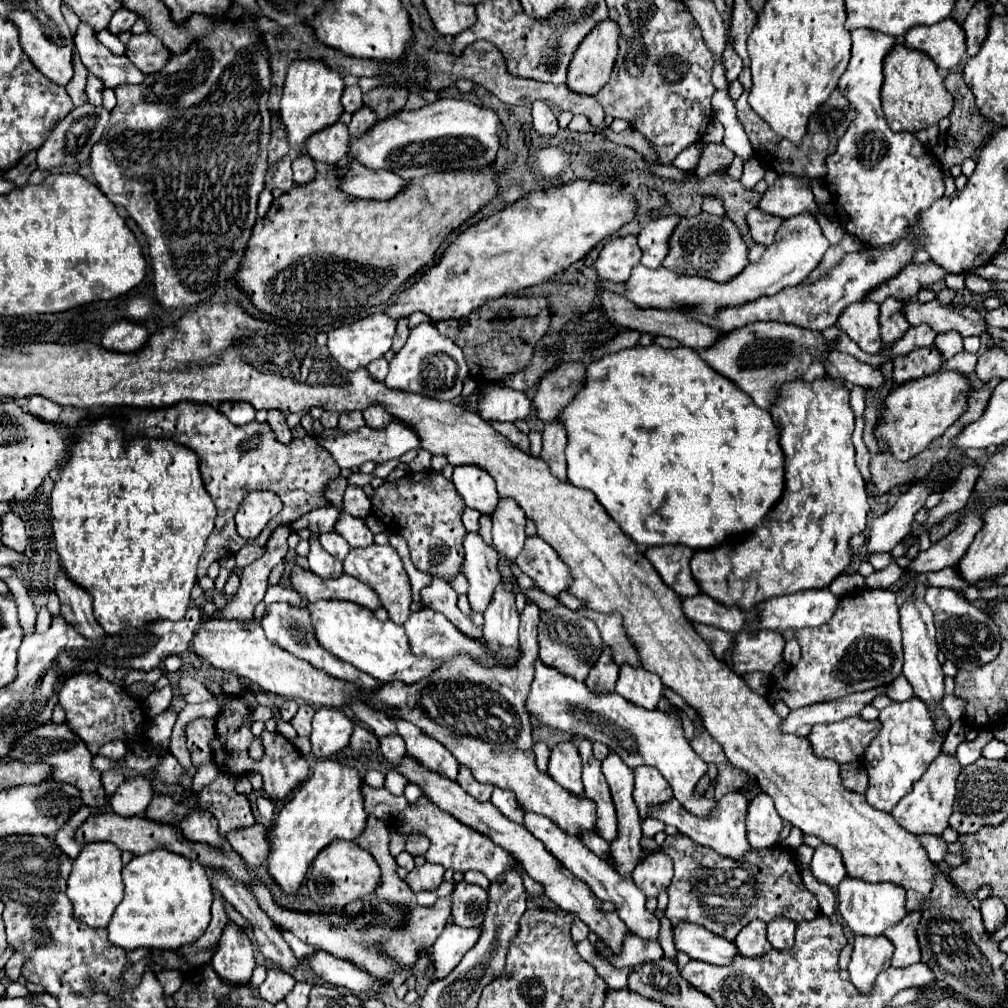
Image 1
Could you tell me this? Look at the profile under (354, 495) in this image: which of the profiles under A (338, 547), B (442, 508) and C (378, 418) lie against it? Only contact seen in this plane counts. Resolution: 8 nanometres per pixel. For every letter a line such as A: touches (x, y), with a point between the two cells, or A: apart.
A: apart
B: touches (370, 504)
C: apart

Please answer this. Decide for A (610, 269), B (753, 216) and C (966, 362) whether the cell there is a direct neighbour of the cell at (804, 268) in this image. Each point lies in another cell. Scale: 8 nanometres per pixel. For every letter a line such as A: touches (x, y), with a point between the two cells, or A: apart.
A: touches (631, 272)
B: touches (774, 235)
C: apart

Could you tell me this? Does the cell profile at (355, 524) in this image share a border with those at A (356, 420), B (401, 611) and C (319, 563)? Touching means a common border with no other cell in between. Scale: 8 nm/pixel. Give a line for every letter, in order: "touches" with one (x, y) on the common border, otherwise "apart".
A: apart
B: touches (362, 546)
C: apart

